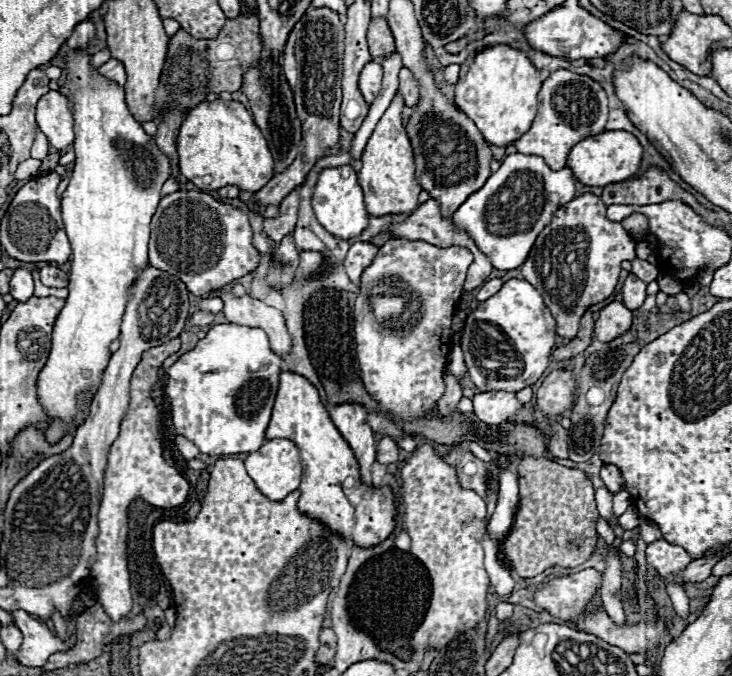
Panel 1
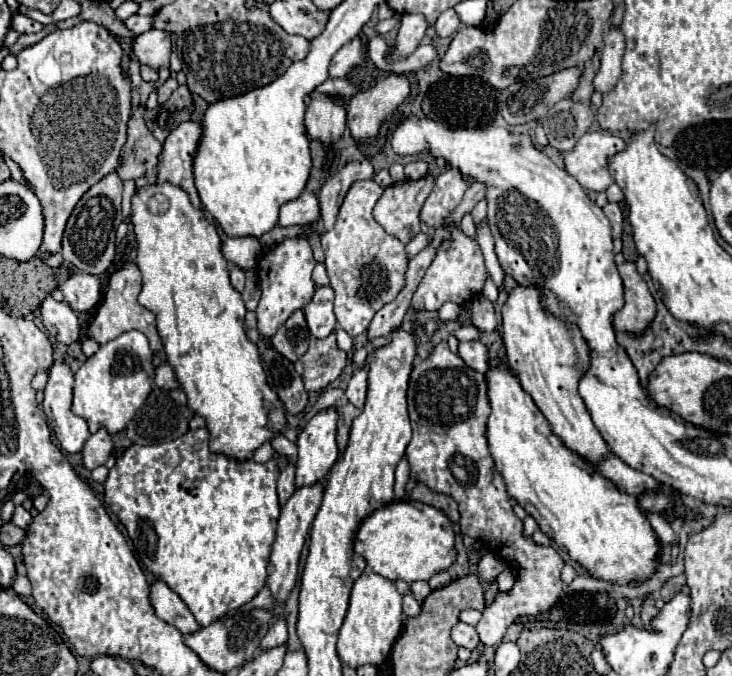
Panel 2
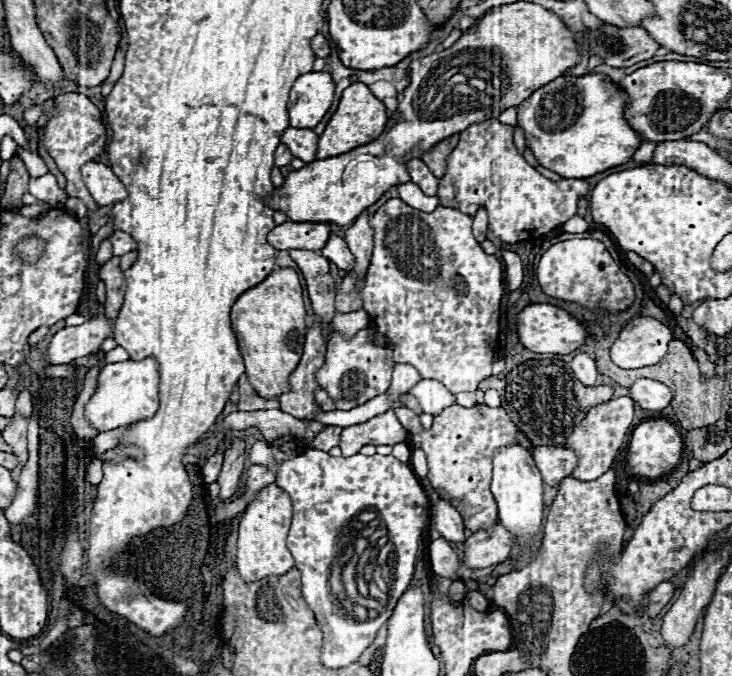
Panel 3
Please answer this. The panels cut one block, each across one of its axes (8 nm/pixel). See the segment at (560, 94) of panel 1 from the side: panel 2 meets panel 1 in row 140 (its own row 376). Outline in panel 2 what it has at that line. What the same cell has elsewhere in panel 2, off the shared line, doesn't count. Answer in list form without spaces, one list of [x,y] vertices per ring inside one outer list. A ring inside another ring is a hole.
[[[516,286],[508,294],[508,300],[502,308],[502,332],[510,370],[516,374],[520,386],[532,396],[540,412],[546,416],[552,432],[560,436],[570,450],[598,466],[610,448],[594,426],[586,404],[578,394],[578,380],[590,364],[590,350],[578,326],[546,314],[540,304],[538,288]]]

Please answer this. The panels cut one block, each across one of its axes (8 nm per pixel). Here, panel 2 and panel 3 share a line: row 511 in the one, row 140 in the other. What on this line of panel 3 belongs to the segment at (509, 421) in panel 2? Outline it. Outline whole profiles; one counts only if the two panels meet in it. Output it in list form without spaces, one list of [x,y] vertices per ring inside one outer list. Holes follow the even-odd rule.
[[[584,74],[584,76],[560,76],[550,84],[532,92],[524,104],[518,106],[518,124],[526,132],[526,146],[532,150],[536,160],[560,174],[562,178],[590,178],[612,166],[626,164],[636,148],[640,146],[640,136],[626,124],[624,108],[628,96],[606,76],[606,74]]]

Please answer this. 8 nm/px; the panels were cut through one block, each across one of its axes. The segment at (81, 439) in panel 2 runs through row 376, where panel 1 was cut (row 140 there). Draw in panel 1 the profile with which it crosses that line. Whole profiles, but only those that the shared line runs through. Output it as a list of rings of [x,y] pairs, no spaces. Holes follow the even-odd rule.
[[[50,90],[40,98],[36,106],[36,122],[40,130],[48,136],[48,142],[52,148],[66,152],[72,146],[74,120],[68,108],[68,100],[60,92]]]

